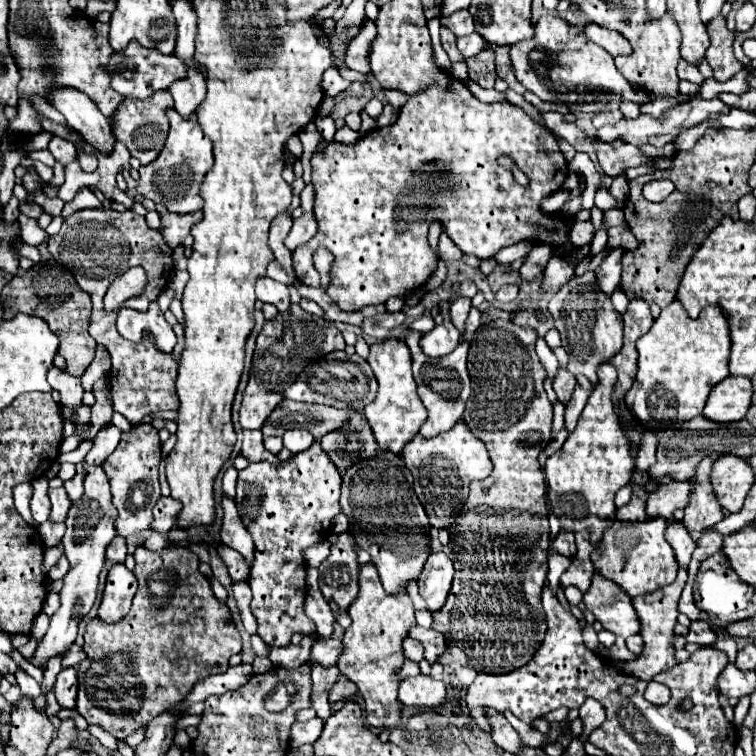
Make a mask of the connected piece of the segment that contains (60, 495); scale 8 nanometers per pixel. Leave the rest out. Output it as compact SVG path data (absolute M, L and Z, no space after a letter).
M63 487L59 489L49 489L49 499L51 499L51 521L65 521L67 511L71 507L71 499L67 497L67 491Z

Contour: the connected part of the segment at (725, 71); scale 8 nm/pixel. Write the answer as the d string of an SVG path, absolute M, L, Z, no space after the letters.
M719 15L715 17L709 25L707 25L707 33L711 37L711 47L707 49L707 63L713 69L713 77L717 81L727 81L729 77L733 77L737 71L741 71L741 63L735 59L733 55L733 41L735 35L727 29L725 25L725 17Z

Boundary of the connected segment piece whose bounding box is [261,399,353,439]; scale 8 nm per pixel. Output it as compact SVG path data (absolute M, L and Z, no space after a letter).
M285 399L267 417L261 433L263 437L281 437L285 431L289 431L289 427L301 427L311 431L315 439L321 439L325 433L335 431L335 427L343 427L343 423L347 423L347 415L351 413L353 411L335 409L329 405L305 405Z

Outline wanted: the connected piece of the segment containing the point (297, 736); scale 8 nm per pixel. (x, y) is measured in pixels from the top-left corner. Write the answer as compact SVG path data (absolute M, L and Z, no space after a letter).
M323 719L299 721L291 727L291 747L301 747L305 743L315 743L323 731Z

